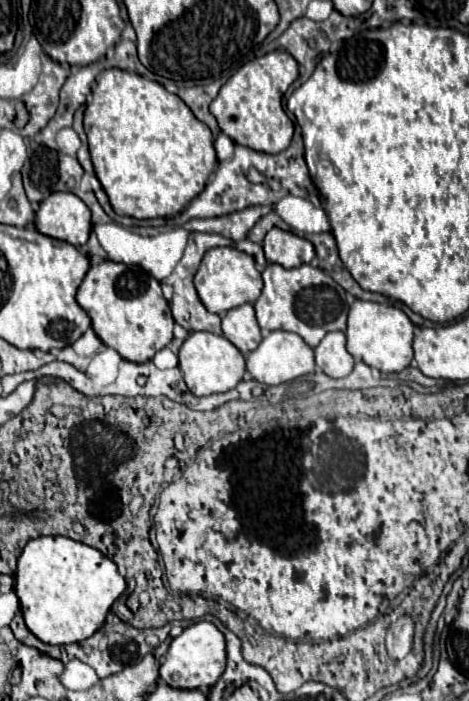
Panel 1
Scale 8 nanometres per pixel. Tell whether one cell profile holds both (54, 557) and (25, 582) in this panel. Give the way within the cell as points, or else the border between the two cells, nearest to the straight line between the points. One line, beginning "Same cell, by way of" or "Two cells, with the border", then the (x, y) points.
Same cell, by way of (37, 565)

